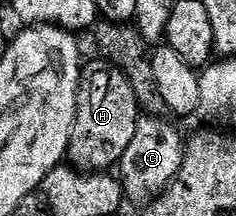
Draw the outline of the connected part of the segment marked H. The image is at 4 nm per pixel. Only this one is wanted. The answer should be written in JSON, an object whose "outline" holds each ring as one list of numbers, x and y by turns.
{"outline":[[103,59,95,60,89,65,87,62,80,70,80,90,76,96,76,118,68,139,67,160,73,169,78,169,81,173,103,173,119,166,122,155,126,155,126,147,130,147,130,139,134,139,136,124,142,116,142,110,136,101,130,79,126,79,126,75,122,75,122,71,116,65,111,65]]}

